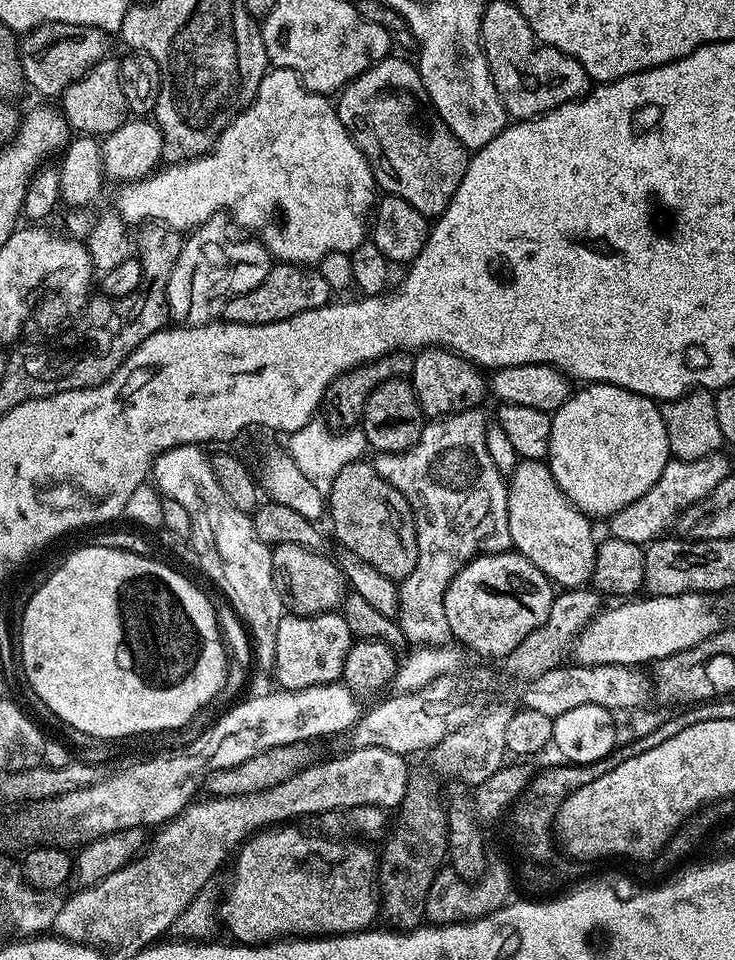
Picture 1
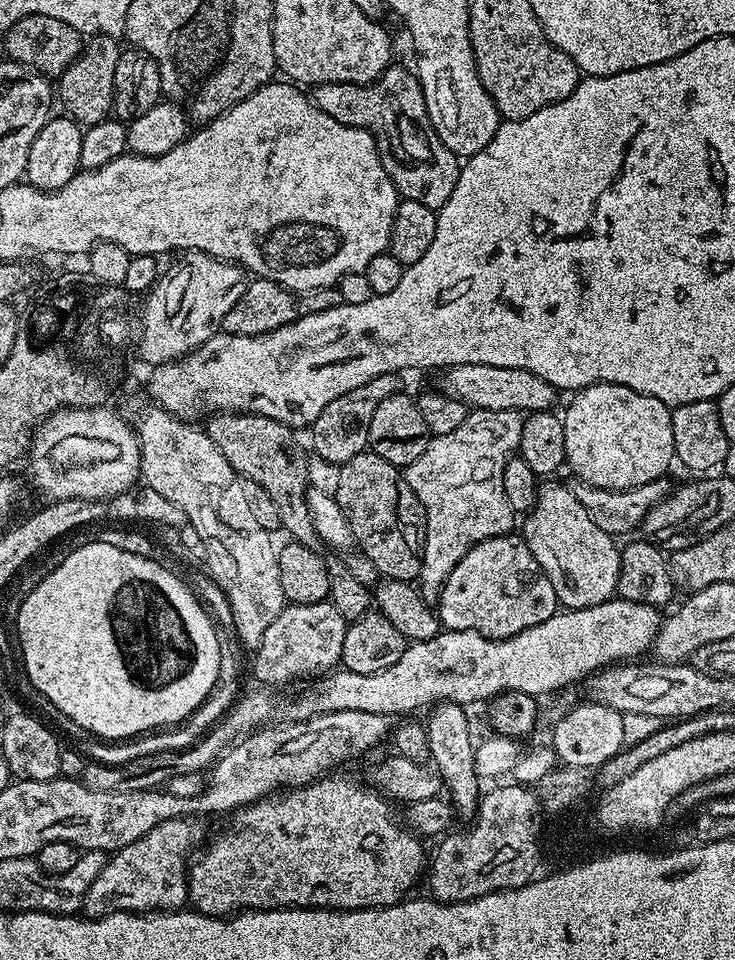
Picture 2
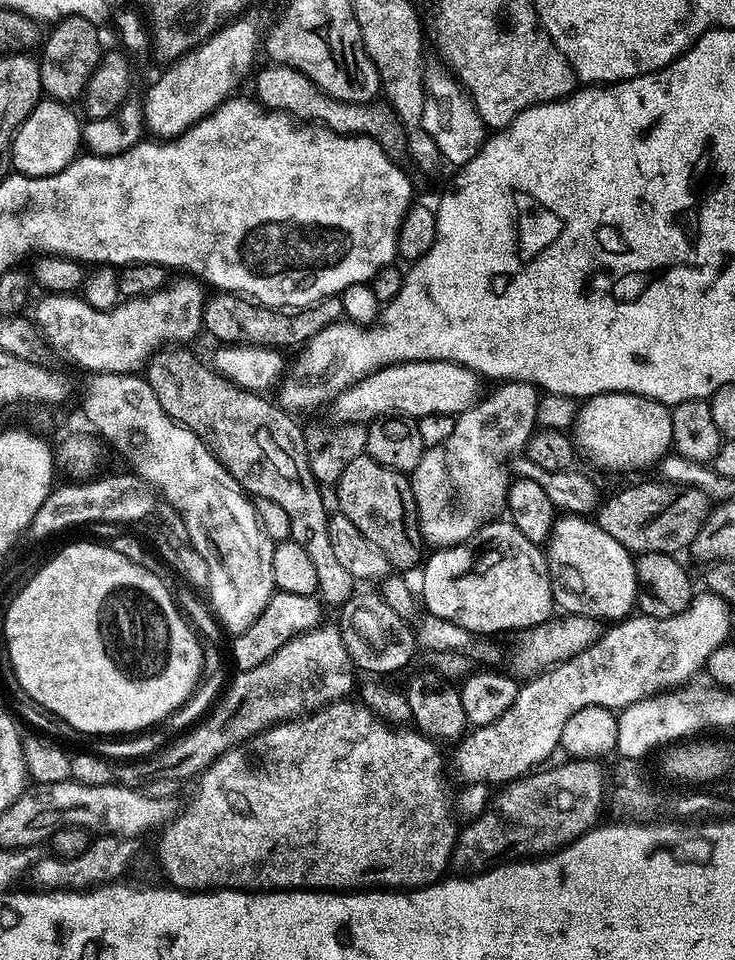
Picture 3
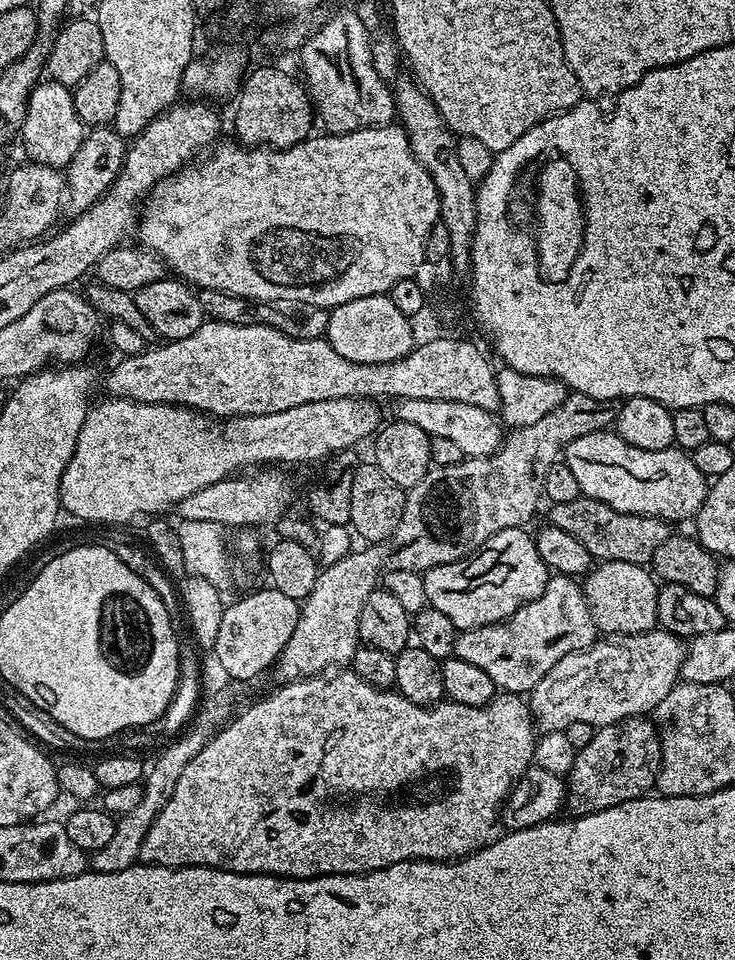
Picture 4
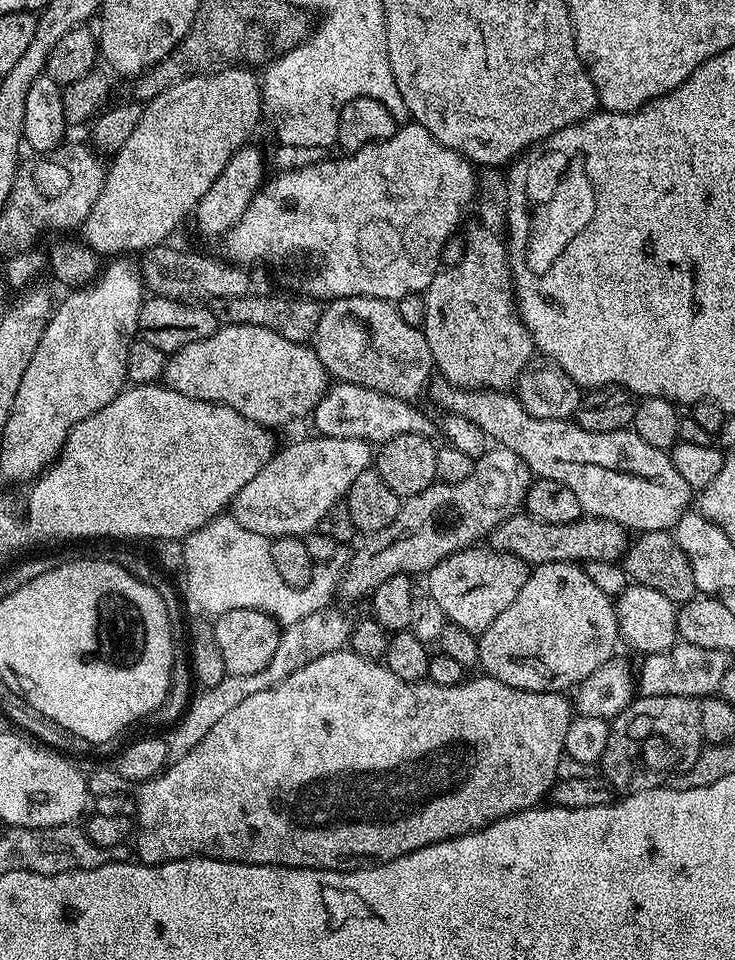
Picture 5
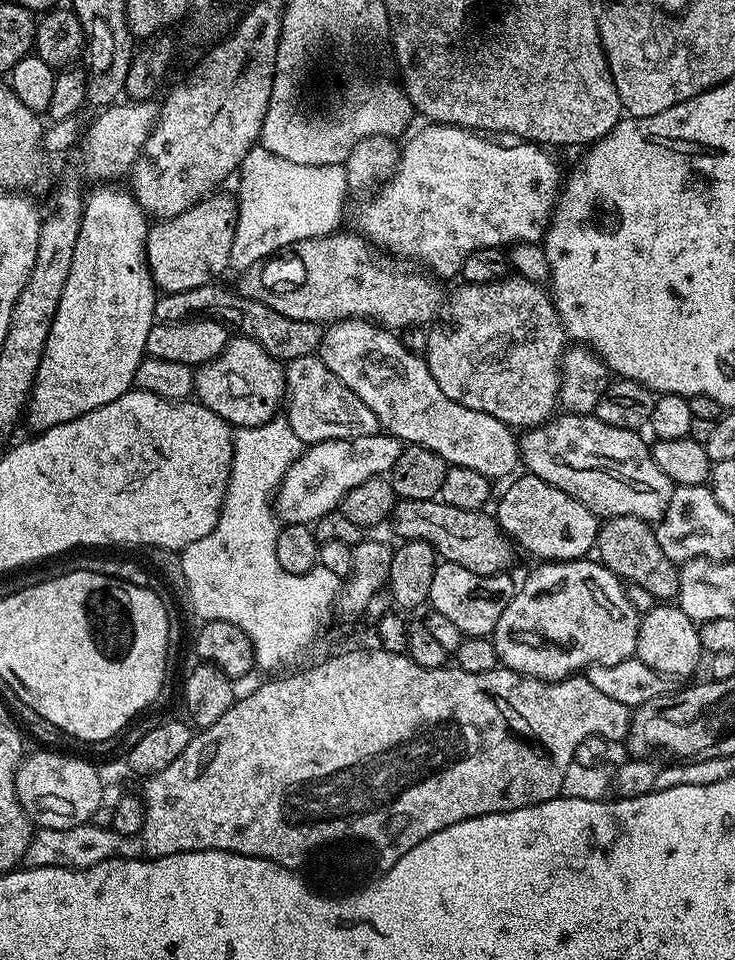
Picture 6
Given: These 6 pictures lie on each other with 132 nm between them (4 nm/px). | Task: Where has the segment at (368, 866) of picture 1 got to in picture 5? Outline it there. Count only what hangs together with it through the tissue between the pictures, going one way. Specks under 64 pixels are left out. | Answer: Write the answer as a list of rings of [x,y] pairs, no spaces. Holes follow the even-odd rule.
[[[341,650],[338,652],[331,652],[330,654],[322,654],[322,658],[314,658],[314,662],[302,666],[302,670],[294,670],[294,674],[290,674],[290,678],[286,678],[282,682],[270,686],[270,690],[258,690],[258,694],[250,694],[250,698],[244,699],[239,706],[234,706],[234,710],[230,710],[230,714],[225,714],[225,716],[211,728],[210,734],[206,734],[206,738],[202,738],[202,742],[198,742],[198,746],[194,746],[194,750],[190,750],[182,758],[171,761],[159,776],[156,776],[153,780],[145,780],[143,784],[135,789],[135,855],[136,852],[140,855],[137,857],[139,863],[142,864],[157,865],[165,864],[171,860],[189,860],[192,856],[210,856],[213,860],[229,860],[230,862],[238,862],[239,864],[277,864],[278,866],[286,866],[287,868],[321,868],[327,872],[338,872],[351,869],[353,866],[363,865],[365,862],[393,860],[402,854],[410,854],[414,850],[422,850],[422,846],[430,846],[431,844],[437,844],[443,840],[457,840],[458,837],[465,836],[467,832],[478,832],[481,828],[490,826],[502,818],[513,816],[515,812],[525,812],[527,808],[537,807],[537,805],[543,801],[540,799],[542,799],[543,796],[545,799],[545,797],[551,793],[552,786],[558,779],[556,771],[558,770],[559,760],[564,756],[566,726],[570,726],[570,722],[574,715],[573,705],[570,703],[569,697],[568,700],[566,697],[567,695],[558,692],[527,692],[521,688],[506,686],[487,674],[480,674],[480,677],[478,677],[477,680],[465,678],[462,683],[455,684],[454,686],[438,686],[431,682],[417,682],[411,684],[402,678],[398,678],[398,674],[391,672],[387,664],[374,660],[367,660],[358,654],[354,654],[351,650]]]

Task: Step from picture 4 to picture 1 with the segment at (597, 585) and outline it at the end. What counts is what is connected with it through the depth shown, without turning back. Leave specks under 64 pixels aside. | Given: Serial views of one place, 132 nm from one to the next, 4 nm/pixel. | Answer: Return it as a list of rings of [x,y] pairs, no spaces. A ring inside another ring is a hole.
[[[520,460],[506,483],[512,548],[534,562],[534,566],[561,589],[587,585],[596,561],[598,536],[592,533],[593,521],[564,497],[547,463],[544,460]]]

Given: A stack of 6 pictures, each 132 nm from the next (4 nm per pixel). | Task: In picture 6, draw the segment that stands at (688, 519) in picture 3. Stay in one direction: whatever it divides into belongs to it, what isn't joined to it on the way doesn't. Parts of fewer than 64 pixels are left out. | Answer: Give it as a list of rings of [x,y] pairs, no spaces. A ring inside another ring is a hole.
[[[397,499],[392,508],[390,525],[401,541],[424,540],[432,547],[441,561],[457,564],[479,576],[494,576],[505,571],[508,564],[510,541],[501,530],[495,515],[481,510],[458,510],[458,506],[445,504],[443,500]]]

